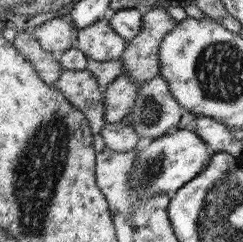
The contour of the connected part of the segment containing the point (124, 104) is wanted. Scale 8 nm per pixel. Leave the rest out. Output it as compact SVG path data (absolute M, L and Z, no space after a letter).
M120 74L104 87L105 123L120 122L132 109L138 88L142 83L133 82L126 74Z

